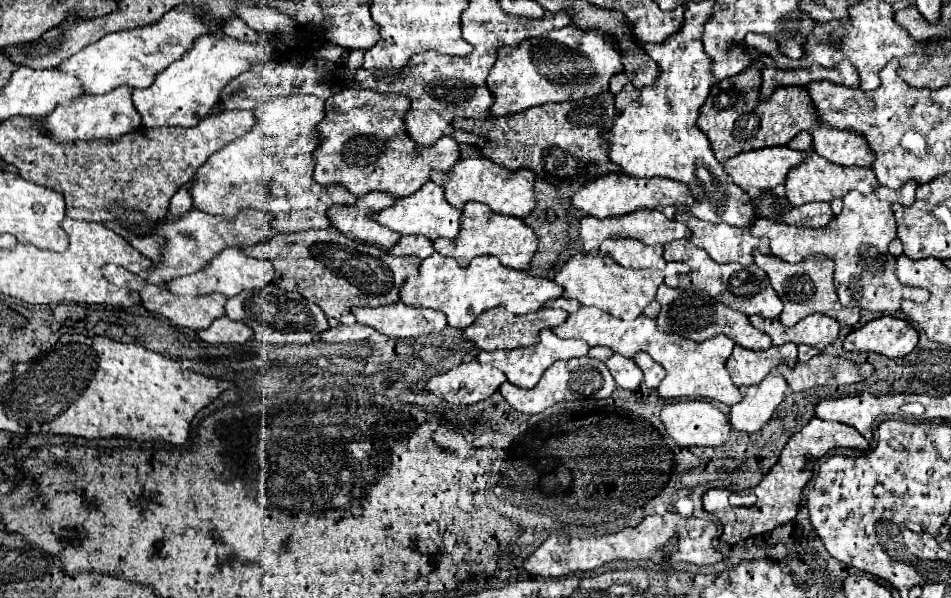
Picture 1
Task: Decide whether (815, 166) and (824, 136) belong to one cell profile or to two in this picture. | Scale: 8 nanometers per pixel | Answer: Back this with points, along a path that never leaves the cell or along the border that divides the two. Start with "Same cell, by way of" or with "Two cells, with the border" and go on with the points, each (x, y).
Two cells, with the border (812, 150), (818, 153), (820, 157), (836, 165), (872, 168)

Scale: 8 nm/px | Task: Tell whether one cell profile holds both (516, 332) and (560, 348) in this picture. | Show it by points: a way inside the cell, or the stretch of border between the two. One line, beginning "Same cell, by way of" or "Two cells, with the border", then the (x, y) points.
Two cells, with the border (476, 351), (495, 351), (496, 349), (519, 349), (520, 347), (531, 347), (539, 343), (539, 334), (544, 329), (548, 328), (552, 330)

